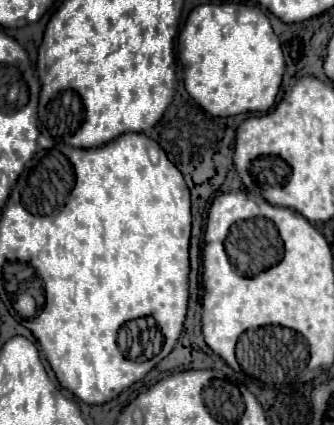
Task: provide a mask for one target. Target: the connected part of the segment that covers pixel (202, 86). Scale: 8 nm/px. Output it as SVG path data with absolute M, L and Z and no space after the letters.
M222 2L194 8L178 36L186 92L212 116L268 112L282 84L284 54L268 16L252 4Z

